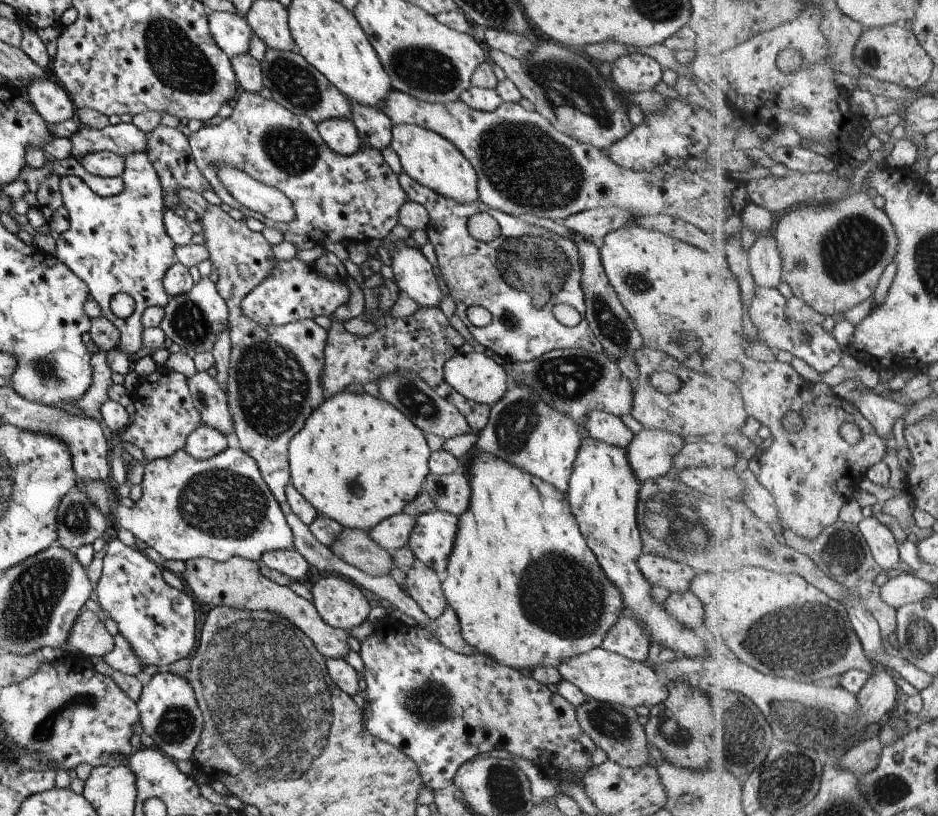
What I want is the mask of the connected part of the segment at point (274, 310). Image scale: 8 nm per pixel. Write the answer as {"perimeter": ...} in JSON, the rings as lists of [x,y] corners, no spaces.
{"perimeter":[[[295,254],[288,261],[279,261],[274,258],[269,274],[254,289],[251,289],[249,294],[243,297],[243,300],[240,302],[240,309],[247,318],[250,318],[251,321],[256,322],[262,327],[269,324],[281,326],[291,321],[311,320],[319,315],[329,317],[330,314],[333,314],[335,308],[340,304],[345,304],[348,298],[349,292],[345,282],[330,281],[321,278],[313,270],[312,264],[303,264],[297,260]]]}

